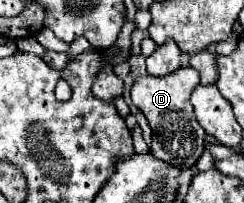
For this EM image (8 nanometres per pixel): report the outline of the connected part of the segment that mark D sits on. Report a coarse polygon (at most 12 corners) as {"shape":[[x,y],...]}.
{"shape":[[199,72],[143,74],[131,100],[153,130],[151,152],[195,166],[205,130],[189,102]]}

